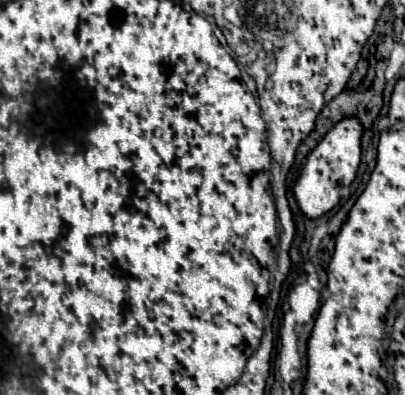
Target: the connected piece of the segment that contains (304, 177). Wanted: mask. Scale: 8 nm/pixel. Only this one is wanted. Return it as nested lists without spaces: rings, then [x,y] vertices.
[[[355,117],[339,121],[323,141],[309,153],[307,163],[301,171],[301,177],[293,189],[299,209],[305,217],[317,219],[331,211],[339,203],[339,185],[351,183],[355,179],[359,157],[361,157],[361,123]]]

